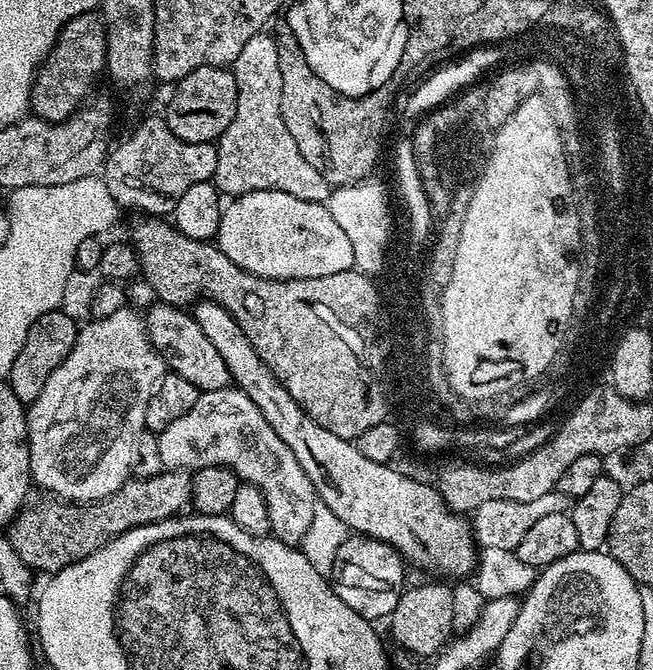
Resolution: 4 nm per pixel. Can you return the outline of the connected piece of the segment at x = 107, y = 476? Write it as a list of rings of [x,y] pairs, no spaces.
[[[125,306],[115,310],[114,314],[109,314],[106,317],[92,318],[89,321],[85,328],[83,325],[77,331],[76,341],[70,350],[70,354],[66,354],[62,366],[58,366],[58,370],[54,370],[54,374],[50,374],[50,379],[46,382],[46,386],[42,386],[42,394],[38,394],[35,402],[27,405],[26,408],[31,479],[34,481],[36,488],[37,486],[45,488],[48,491],[45,493],[51,494],[53,497],[65,502],[105,500],[107,496],[114,494],[114,490],[121,488],[130,478],[130,445],[134,443],[134,438],[138,433],[145,431],[144,415],[146,414],[146,402],[150,402],[150,394],[156,389],[157,382],[162,379],[166,371],[164,360],[150,342],[148,331],[144,329],[144,318],[139,311]]]

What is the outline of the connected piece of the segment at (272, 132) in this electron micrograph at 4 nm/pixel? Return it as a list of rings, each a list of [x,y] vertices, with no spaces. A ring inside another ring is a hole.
[[[257,32],[242,54],[231,64],[238,86],[238,106],[230,126],[215,141],[218,164],[212,175],[217,189],[225,197],[244,196],[247,192],[285,192],[303,200],[327,201],[330,182],[322,178],[298,150],[298,142],[290,138],[286,122],[282,122],[282,70],[278,70],[278,46],[275,35]]]

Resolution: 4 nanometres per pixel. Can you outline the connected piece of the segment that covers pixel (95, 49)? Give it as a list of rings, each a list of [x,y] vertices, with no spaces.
[[[99,11],[83,12],[70,18],[70,22],[66,22],[66,26],[58,34],[56,44],[48,52],[44,63],[36,70],[36,77],[32,83],[31,111],[41,120],[57,122],[80,111],[100,72],[102,76],[105,71],[108,62],[107,45],[108,31],[104,25],[104,17]]]

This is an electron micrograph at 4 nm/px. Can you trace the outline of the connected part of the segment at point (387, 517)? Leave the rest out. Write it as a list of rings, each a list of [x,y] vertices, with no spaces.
[[[204,298],[195,303],[193,307],[193,315],[196,317],[198,326],[202,326],[202,334],[206,334],[206,338],[210,338],[210,343],[214,345],[214,350],[218,350],[218,354],[222,354],[222,362],[226,362],[226,368],[230,370],[232,375],[232,384],[239,388],[241,392],[245,392],[250,398],[250,402],[254,402],[254,406],[258,406],[258,410],[262,414],[262,418],[266,418],[266,422],[270,422],[270,430],[274,430],[274,434],[278,434],[278,438],[282,438],[282,442],[286,442],[286,446],[290,446],[290,454],[294,454],[294,458],[298,458],[298,466],[302,466],[302,470],[306,470],[306,478],[310,478],[310,482],[314,486],[316,495],[321,503],[330,506],[330,510],[334,510],[334,514],[338,514],[338,518],[342,518],[342,522],[353,533],[362,536],[373,536],[376,540],[386,542],[390,547],[395,548],[409,565],[412,564],[416,568],[425,568],[428,572],[433,572],[433,577],[448,578],[444,576],[468,576],[473,575],[478,559],[478,543],[476,541],[471,523],[461,513],[452,511],[448,507],[448,503],[440,497],[439,491],[431,483],[419,484],[416,480],[411,480],[408,476],[403,476],[400,472],[395,472],[395,467],[387,464],[379,464],[378,462],[370,462],[370,458],[363,456],[356,449],[355,443],[351,440],[343,440],[338,438],[338,434],[330,434],[330,430],[322,430],[322,426],[318,426],[318,422],[314,422],[314,418],[310,418],[310,414],[306,414],[306,410],[302,410],[302,406],[298,406],[298,402],[294,402],[294,398],[290,398],[290,394],[286,390],[286,386],[282,386],[282,382],[278,382],[278,378],[274,378],[274,374],[266,366],[266,362],[262,362],[262,358],[258,358],[258,350],[254,350],[254,346],[250,346],[250,338],[246,338],[246,334],[242,334],[242,326],[238,326],[238,322],[234,322],[234,318],[220,304],[213,300]]]

